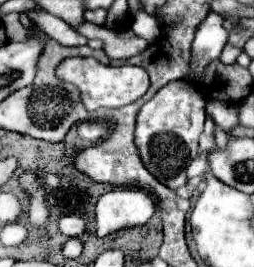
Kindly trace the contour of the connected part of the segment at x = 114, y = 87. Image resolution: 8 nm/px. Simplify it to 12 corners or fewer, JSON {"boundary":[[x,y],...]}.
{"boundary":[[72,57],[56,75],[88,111],[118,109],[150,87],[142,67]]}

